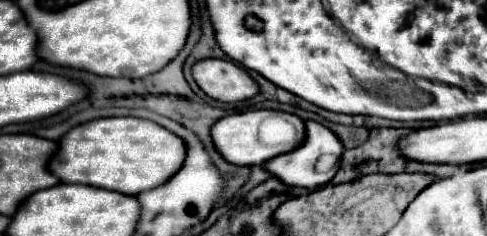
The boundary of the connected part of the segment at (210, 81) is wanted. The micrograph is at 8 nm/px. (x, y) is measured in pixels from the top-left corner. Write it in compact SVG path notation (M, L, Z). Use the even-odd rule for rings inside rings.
M227 59L197 61L191 73L201 91L221 103L245 101L259 93L257 83L247 75L247 71Z

